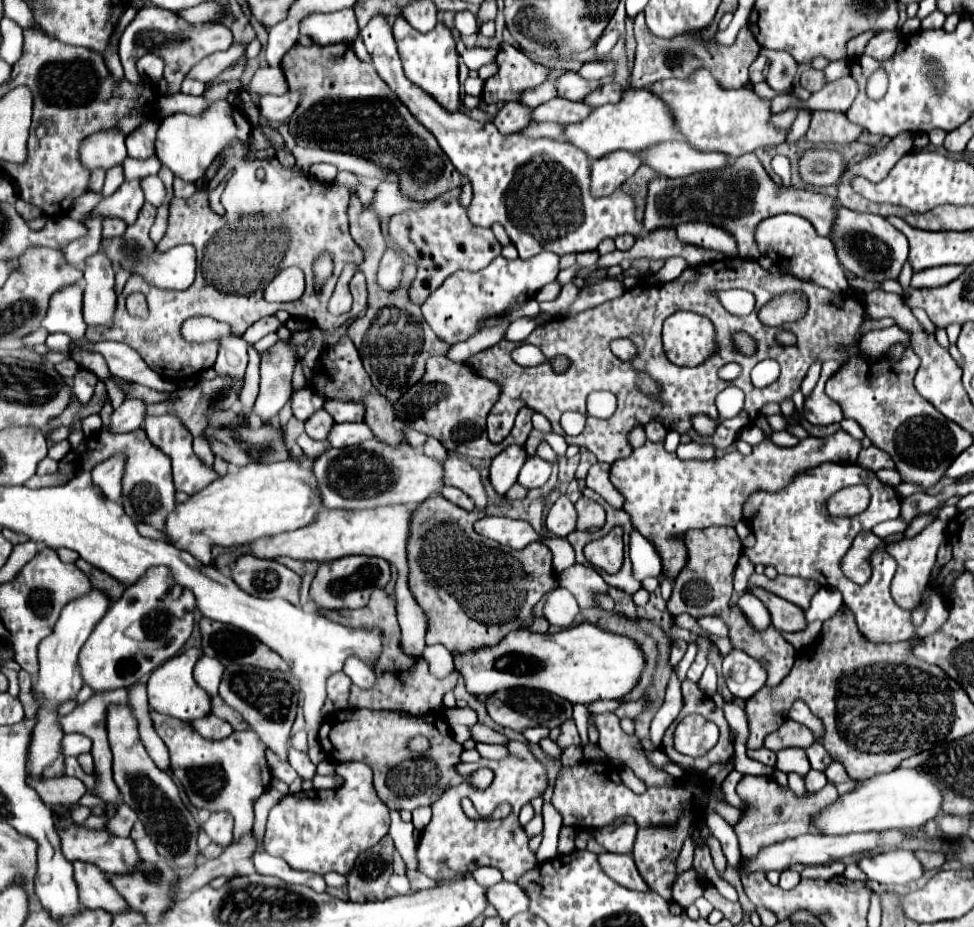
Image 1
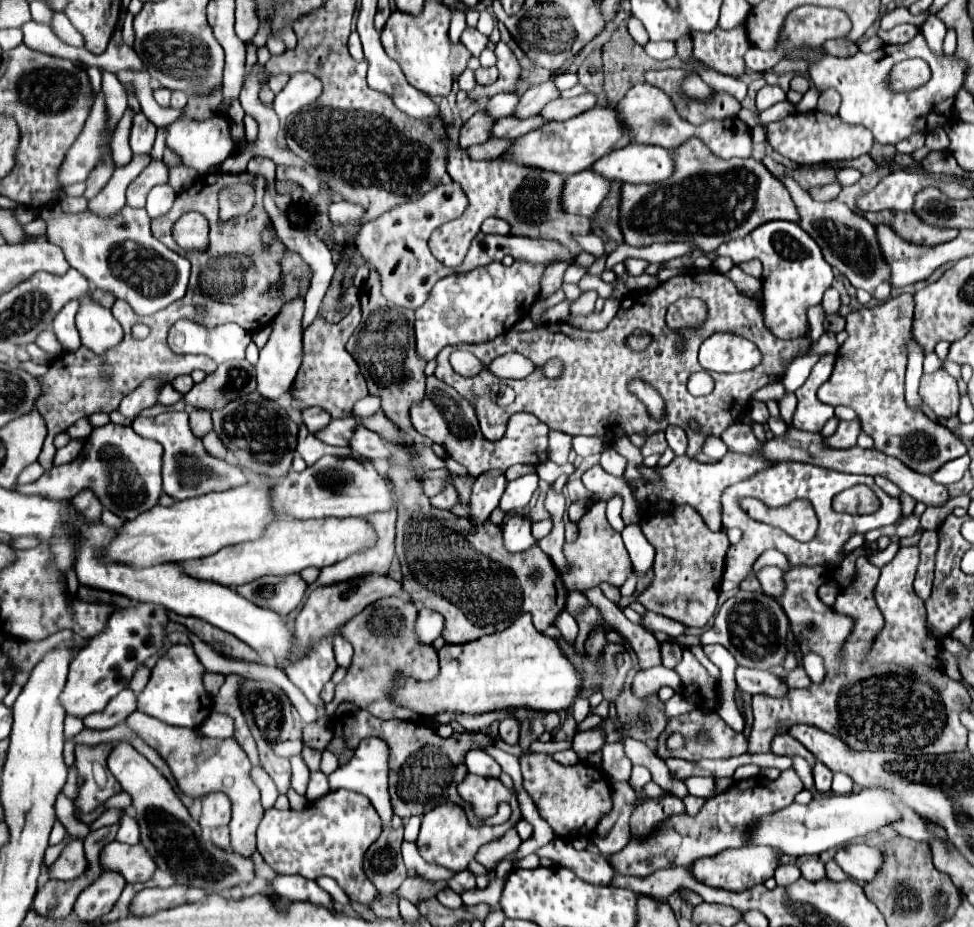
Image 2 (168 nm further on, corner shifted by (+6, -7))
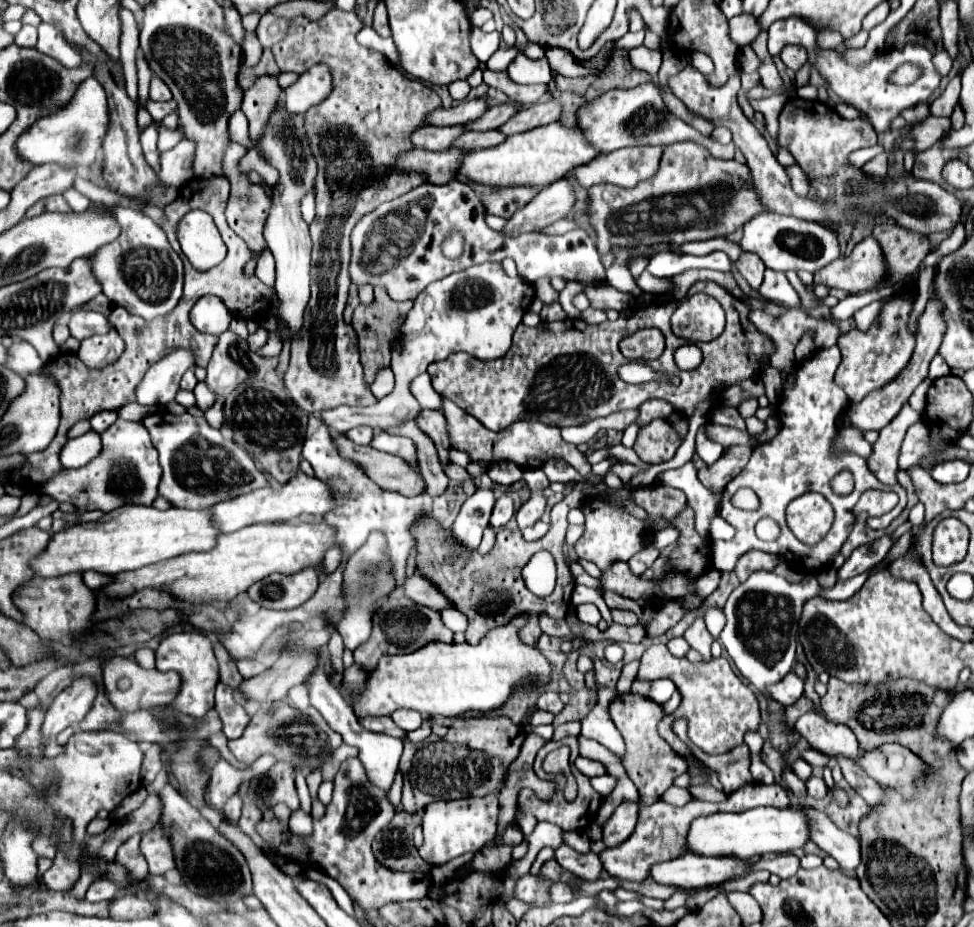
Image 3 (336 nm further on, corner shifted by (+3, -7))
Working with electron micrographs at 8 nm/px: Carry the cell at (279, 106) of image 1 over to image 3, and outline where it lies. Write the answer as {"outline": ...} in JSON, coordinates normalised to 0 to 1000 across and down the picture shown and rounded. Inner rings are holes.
{"outline":[[[322,70],[298,92],[292,102],[292,115],[298,124],[314,122],[318,115],[331,111],[341,98],[341,83],[335,70]]]}

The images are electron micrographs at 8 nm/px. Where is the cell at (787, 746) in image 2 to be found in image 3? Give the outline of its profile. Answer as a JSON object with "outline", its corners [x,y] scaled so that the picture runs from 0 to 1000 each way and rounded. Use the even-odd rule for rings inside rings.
{"outline":[[[828,808],[828,810],[823,810],[823,819],[828,821],[828,823],[832,823],[836,830],[840,830],[840,832],[844,832],[848,825],[850,825],[850,814],[844,814],[842,810],[836,810],[836,808]]]}

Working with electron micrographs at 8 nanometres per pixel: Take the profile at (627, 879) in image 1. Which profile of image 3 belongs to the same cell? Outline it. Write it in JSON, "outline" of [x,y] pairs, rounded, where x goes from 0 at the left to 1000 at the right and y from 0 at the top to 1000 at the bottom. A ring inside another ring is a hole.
{"outline":[[[577,912],[571,916],[571,929],[585,940],[587,944],[595,946],[598,950],[614,950],[618,948],[618,929],[612,920],[593,920],[583,912]]]}

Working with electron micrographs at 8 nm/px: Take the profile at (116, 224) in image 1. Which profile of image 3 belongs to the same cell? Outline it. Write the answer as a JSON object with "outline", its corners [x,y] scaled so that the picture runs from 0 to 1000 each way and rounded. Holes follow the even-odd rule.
{"outline":[[[160,133],[160,135],[162,135],[162,143],[164,143],[162,154],[164,154],[164,163],[166,163],[166,165],[172,163],[172,161],[177,161],[177,159],[187,150],[187,146],[185,146],[183,139],[181,139],[181,141],[170,141],[164,133]]]}

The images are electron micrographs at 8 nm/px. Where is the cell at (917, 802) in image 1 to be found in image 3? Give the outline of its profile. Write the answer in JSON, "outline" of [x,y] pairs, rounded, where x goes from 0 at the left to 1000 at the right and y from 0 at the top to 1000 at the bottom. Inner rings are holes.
{"outline":[[[774,871],[762,877],[733,877],[713,883],[706,899],[706,914],[717,922],[758,922],[758,924],[784,924],[805,922],[825,916],[832,907],[832,890],[825,875],[813,871]]]}

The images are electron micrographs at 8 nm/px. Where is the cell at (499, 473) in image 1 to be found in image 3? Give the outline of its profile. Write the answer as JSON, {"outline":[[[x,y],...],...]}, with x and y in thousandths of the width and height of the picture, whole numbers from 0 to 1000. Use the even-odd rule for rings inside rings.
{"outline":[[[491,528],[474,545],[474,551],[472,551],[472,556],[468,558],[468,562],[466,562],[464,571],[462,571],[464,577],[472,586],[476,586],[478,590],[489,592],[493,588],[495,573],[503,564],[507,543],[509,543],[509,536],[507,536],[505,528]]]}

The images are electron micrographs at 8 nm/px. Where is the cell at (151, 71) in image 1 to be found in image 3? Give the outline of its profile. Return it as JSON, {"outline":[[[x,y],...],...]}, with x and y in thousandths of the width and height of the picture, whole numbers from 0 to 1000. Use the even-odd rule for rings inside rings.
{"outline":[[[41,25],[39,27],[39,46],[37,46],[37,53],[43,55],[45,59],[55,61],[66,72],[82,72],[84,70],[82,59],[70,49],[66,38],[57,29],[53,29],[51,25]]]}

